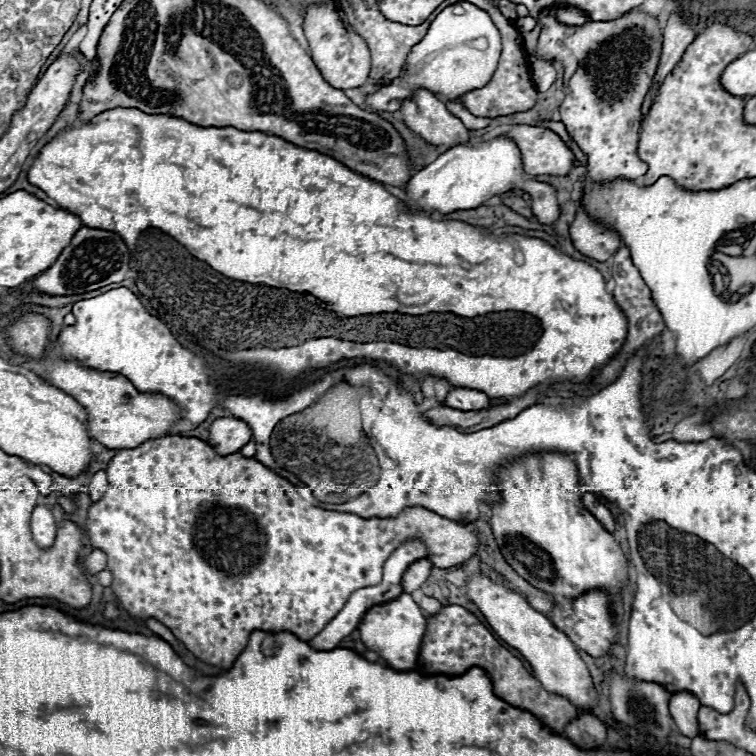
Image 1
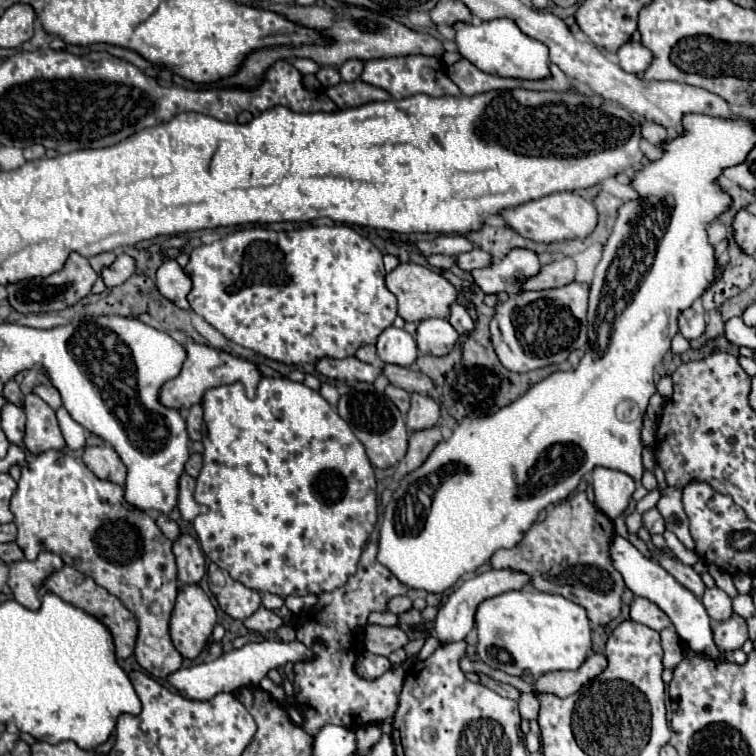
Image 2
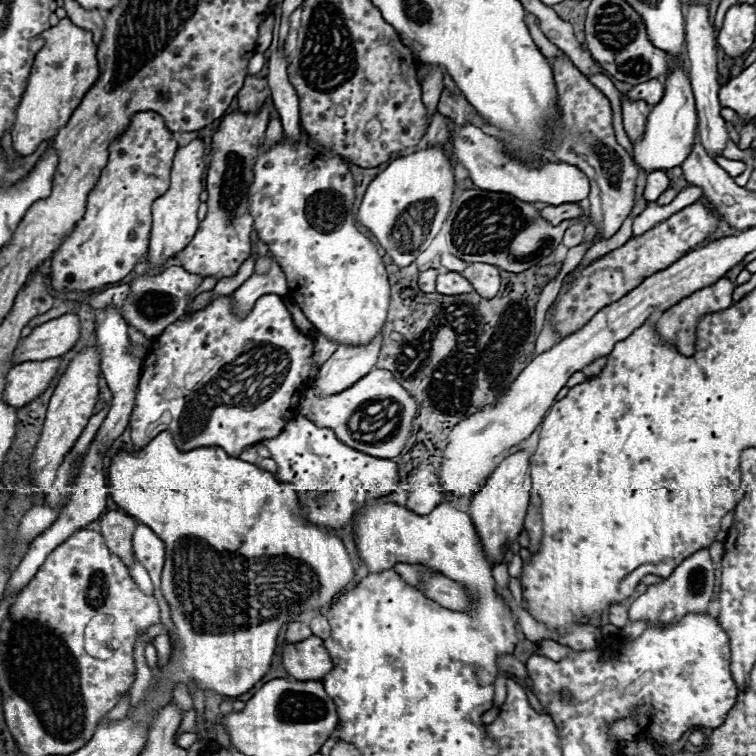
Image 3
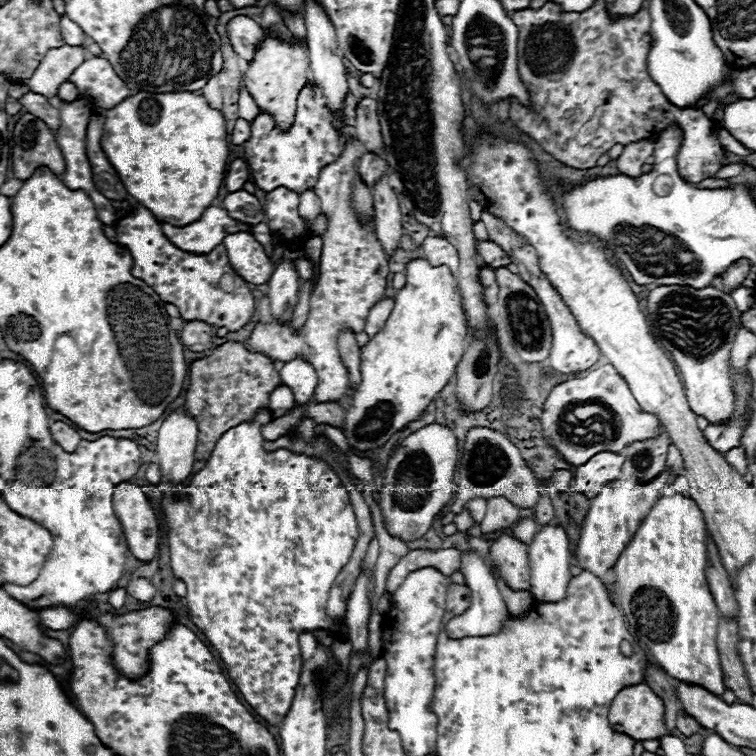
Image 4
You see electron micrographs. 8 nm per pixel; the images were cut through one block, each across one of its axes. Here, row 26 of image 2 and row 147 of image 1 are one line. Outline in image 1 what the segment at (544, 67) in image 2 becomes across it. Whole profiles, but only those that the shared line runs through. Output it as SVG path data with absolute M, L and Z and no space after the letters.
M496 136L490 140L482 140L480 144L460 144L450 148L448 152L440 154L432 164L428 164L426 168L422 168L420 172L416 172L408 186L406 186L406 196L410 198L410 202L406 202L408 208L412 210L426 210L426 212L440 212L440 214L450 214L456 210L470 210L470 208L478 208L482 206L486 200L490 200L492 196L502 196L504 192L510 190L522 190L528 192L532 196L532 212L538 218L538 222L542 224L556 224L558 220L558 204L556 204L556 190L544 182L538 182L534 178L526 178L528 174L522 168L522 154L518 150L518 144L508 138L508 136Z

